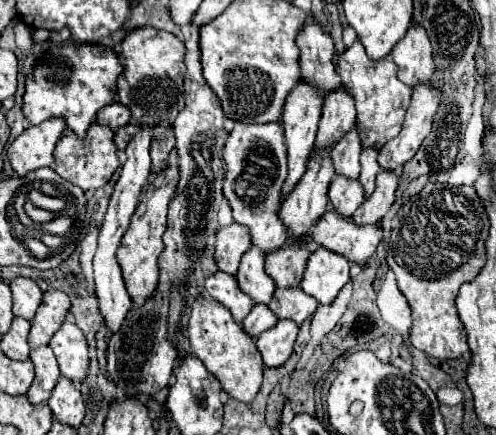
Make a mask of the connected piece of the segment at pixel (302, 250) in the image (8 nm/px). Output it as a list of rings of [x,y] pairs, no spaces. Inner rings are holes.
[[[308,239],[298,241],[298,245],[290,245],[288,241],[282,249],[266,255],[266,273],[276,281],[276,287],[296,287],[302,281],[306,261],[312,253]]]

